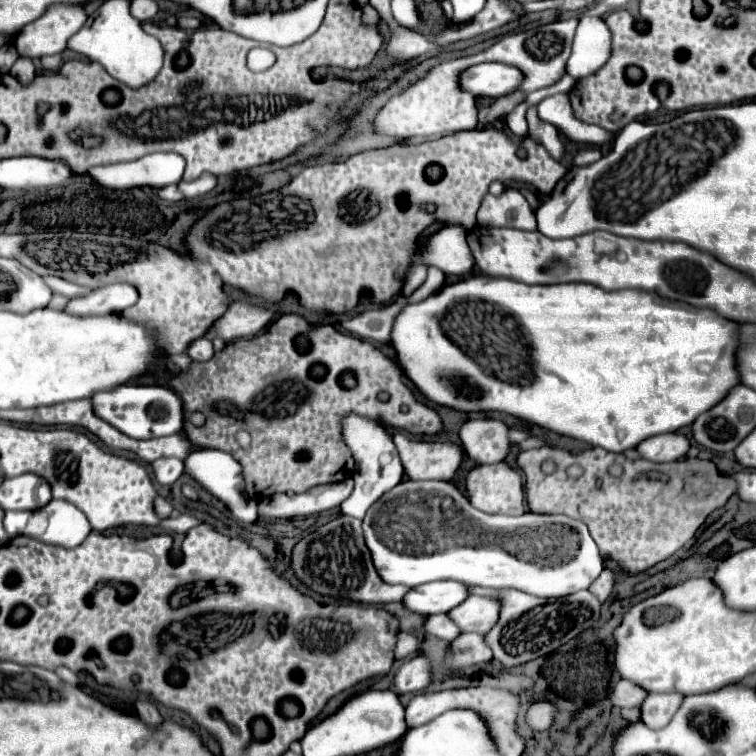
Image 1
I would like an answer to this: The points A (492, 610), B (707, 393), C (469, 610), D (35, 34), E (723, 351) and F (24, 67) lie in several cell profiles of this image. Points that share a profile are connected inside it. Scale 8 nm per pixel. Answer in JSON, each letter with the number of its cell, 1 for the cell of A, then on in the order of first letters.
{"A":1,"B":2,"C":1,"D":3,"E":2,"F":4}

